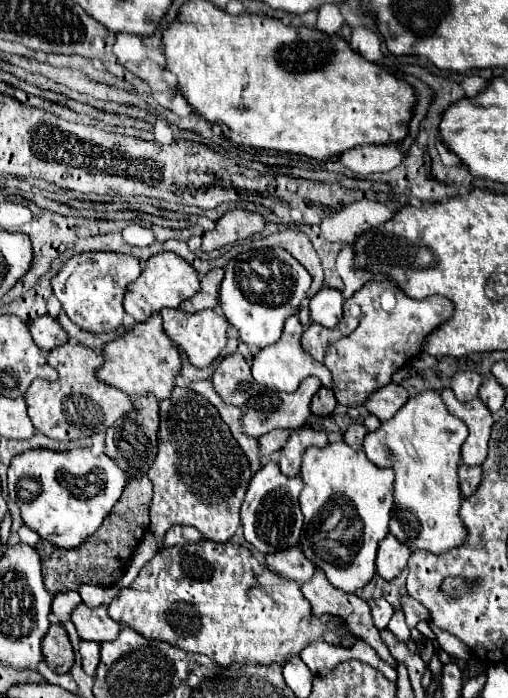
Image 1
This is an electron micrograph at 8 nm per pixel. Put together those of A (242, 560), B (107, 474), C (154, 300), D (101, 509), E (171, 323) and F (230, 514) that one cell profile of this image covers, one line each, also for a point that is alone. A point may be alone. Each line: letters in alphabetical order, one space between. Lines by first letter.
A
B D
C
E
F

